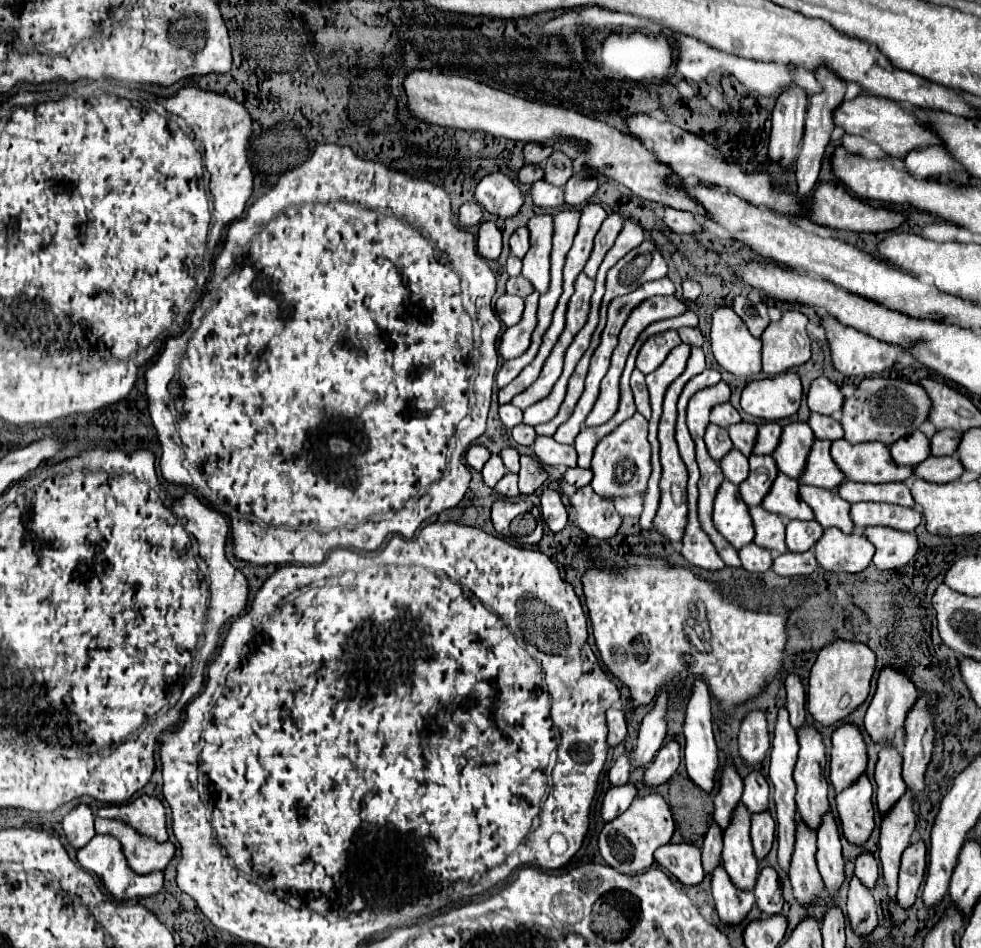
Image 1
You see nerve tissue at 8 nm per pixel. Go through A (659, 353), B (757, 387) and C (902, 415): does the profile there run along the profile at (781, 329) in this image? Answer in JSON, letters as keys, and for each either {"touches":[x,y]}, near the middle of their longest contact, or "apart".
{"A":"apart","B":{"touches":[780,373]},"C":"apart"}

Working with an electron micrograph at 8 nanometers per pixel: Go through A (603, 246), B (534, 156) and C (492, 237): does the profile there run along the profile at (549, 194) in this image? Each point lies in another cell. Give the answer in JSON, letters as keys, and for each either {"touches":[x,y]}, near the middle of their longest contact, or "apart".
{"A":"apart","B":"apart","C":"apart"}

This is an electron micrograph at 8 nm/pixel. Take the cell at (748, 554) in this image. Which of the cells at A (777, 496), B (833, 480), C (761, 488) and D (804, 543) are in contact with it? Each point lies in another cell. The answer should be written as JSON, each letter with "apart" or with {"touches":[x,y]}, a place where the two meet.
{"A":"apart","B":"apart","C":"apart","D":"apart"}

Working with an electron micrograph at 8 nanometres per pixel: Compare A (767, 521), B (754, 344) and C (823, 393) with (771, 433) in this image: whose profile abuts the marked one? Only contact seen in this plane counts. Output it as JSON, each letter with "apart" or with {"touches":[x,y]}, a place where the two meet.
{"A":"apart","B":"apart","C":"apart"}

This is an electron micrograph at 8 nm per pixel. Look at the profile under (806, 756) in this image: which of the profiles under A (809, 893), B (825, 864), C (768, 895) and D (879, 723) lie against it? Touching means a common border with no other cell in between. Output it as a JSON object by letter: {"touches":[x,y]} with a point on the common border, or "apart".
{"A":{"touches":[805,822]},"B":{"touches":[820,820]},"C":"apart","D":"apart"}

